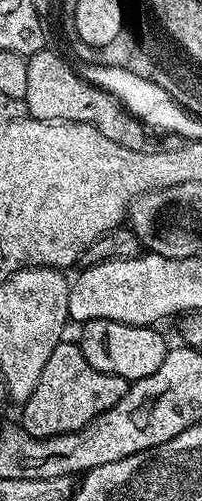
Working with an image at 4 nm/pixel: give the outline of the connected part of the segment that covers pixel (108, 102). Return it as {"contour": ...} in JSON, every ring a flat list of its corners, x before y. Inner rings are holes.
{"contour":[[52,48,28,55,27,96,23,101,28,117,52,122,91,124,91,128,99,128,107,140,115,140,115,144,123,144,123,148,131,148,131,152,171,152,186,144,183,136,162,133,158,137,151,132,116,96,93,86,78,71,76,74]]}

